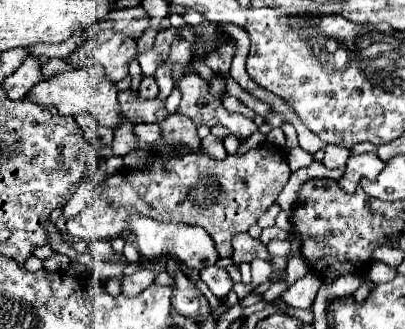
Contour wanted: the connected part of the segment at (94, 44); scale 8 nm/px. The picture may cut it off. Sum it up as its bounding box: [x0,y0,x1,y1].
[71,29,137,83]

